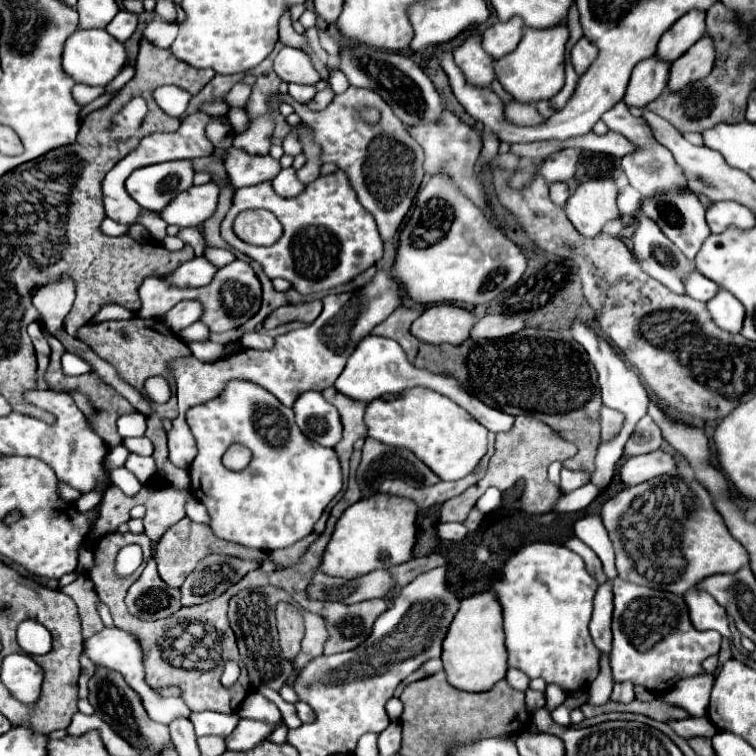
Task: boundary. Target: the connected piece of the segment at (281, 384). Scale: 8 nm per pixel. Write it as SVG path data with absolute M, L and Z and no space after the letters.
M383 270L375 274L375 278L361 290L351 294L329 294L323 298L323 312L319 318L301 328L287 332L275 340L275 346L271 350L247 350L237 348L237 352L225 360L215 360L201 364L193 356L179 358L171 362L171 370L177 382L177 398L179 398L179 416L173 420L173 428L167 432L169 438L169 460L179 466L187 468L191 466L191 460L195 460L197 446L191 432L185 432L185 412L197 404L209 402L215 398L225 382L233 378L245 378L251 380L271 394L275 394L281 404L293 406L299 394L307 390L325 390L333 386L337 376L343 372L347 358L355 350L361 338L369 336L371 330L381 324L395 308L401 306L401 292L399 284Z

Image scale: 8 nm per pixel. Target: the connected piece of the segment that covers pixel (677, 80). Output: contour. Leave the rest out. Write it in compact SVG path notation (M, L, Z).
M701 38L681 58L677 58L671 64L667 92L683 90L683 86L689 86L691 82L703 80L711 72L713 60L715 60L715 52L713 52L711 40Z

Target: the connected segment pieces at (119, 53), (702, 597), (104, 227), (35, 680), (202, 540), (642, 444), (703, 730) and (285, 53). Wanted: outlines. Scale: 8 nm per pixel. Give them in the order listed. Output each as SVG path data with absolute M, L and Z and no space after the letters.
M77 30L67 42L63 52L63 70L75 80L75 84L85 86L107 86L127 62L125 46L111 38L103 30Z
M691 588L683 598L687 602L691 624L697 630L717 630L721 636L727 636L731 640L727 612L715 602L715 598L711 598L711 594L699 588Z
M105 218L103 222L101 222L101 232L105 232L107 236L121 236L121 234L125 234L129 229L130 225L117 224L117 222L111 222L109 218Z
M9 654L1 664L1 680L17 700L33 704L41 692L43 670L29 654Z
M183 518L181 522L177 522L171 530L167 530L163 534L163 538L157 542L155 548L155 558L157 558L157 566L159 566L159 576L165 584L171 586L181 586L187 578L187 574L195 568L195 564L205 558L211 552L219 552L219 554L229 554L229 556L237 556L237 558L267 558L267 552L261 550L251 550L247 546L239 546L227 540L219 540L209 526L201 526L197 522L191 522L189 518Z
M647 414L637 422L635 432L629 436L629 440L625 444L625 450L623 450L623 456L631 458L631 456L637 456L637 454L653 452L661 446L661 442L663 442L661 430L653 422L653 418Z
M701 716L701 718L687 718L687 720L679 720L679 722L667 722L673 732L677 736L683 736L683 738L691 738L691 736L707 736L711 738L717 728L711 726L709 718L707 716Z
M289 46L279 50L275 58L275 72L285 82L295 82L305 86L313 86L321 80L319 72L313 68L311 58L305 52L289 48Z

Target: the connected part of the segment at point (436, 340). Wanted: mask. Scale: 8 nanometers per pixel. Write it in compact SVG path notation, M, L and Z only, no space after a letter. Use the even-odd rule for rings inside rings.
M437 304L427 308L409 328L411 336L425 344L461 344L469 338L469 330L475 324L473 314L457 306Z

